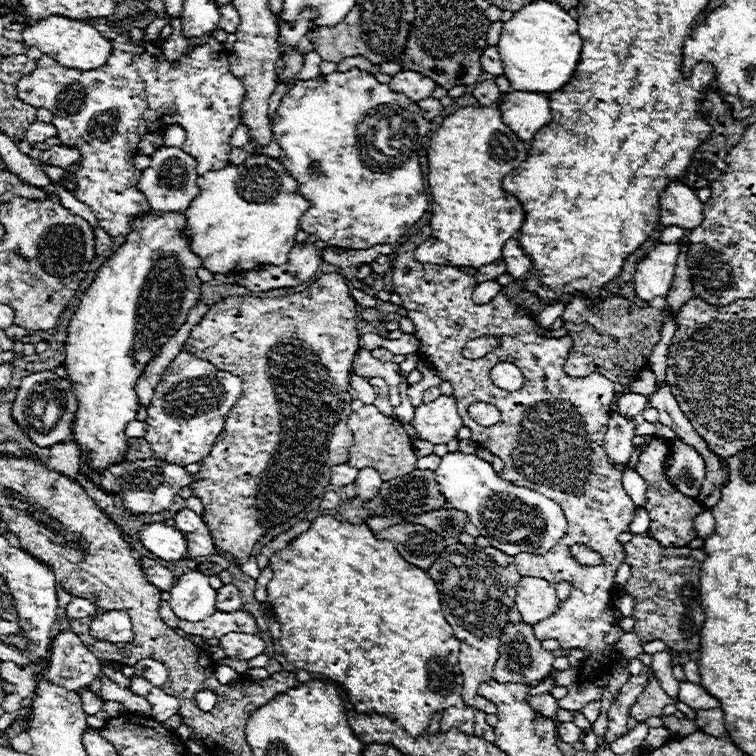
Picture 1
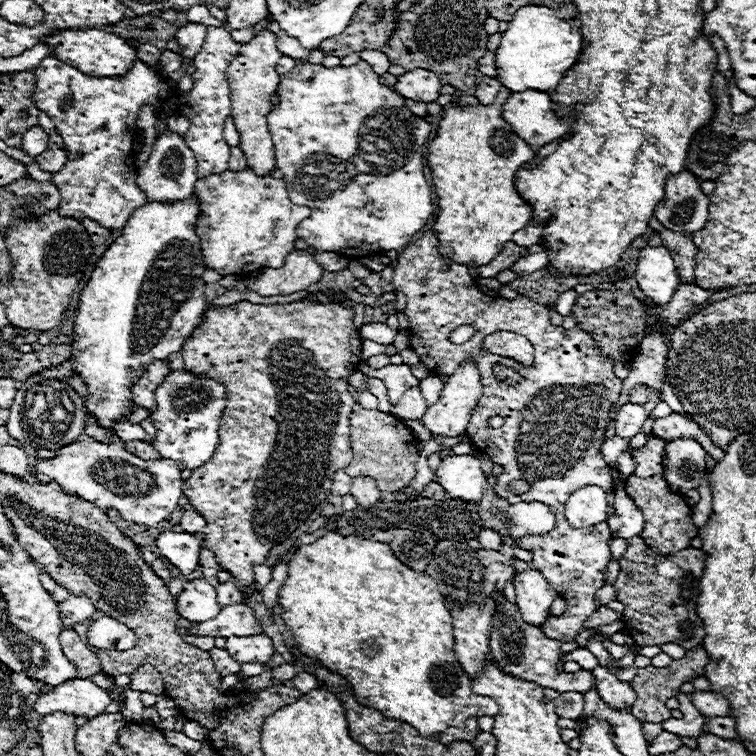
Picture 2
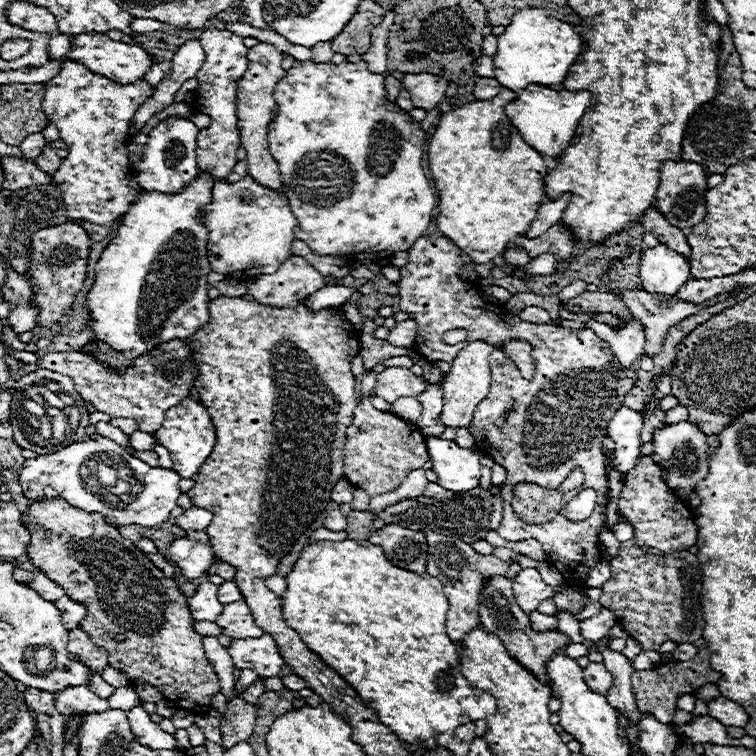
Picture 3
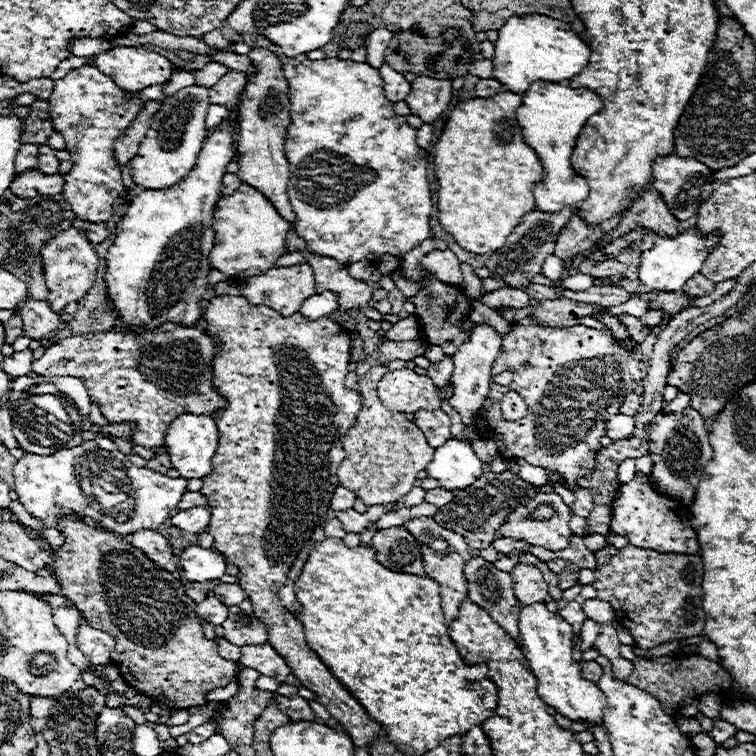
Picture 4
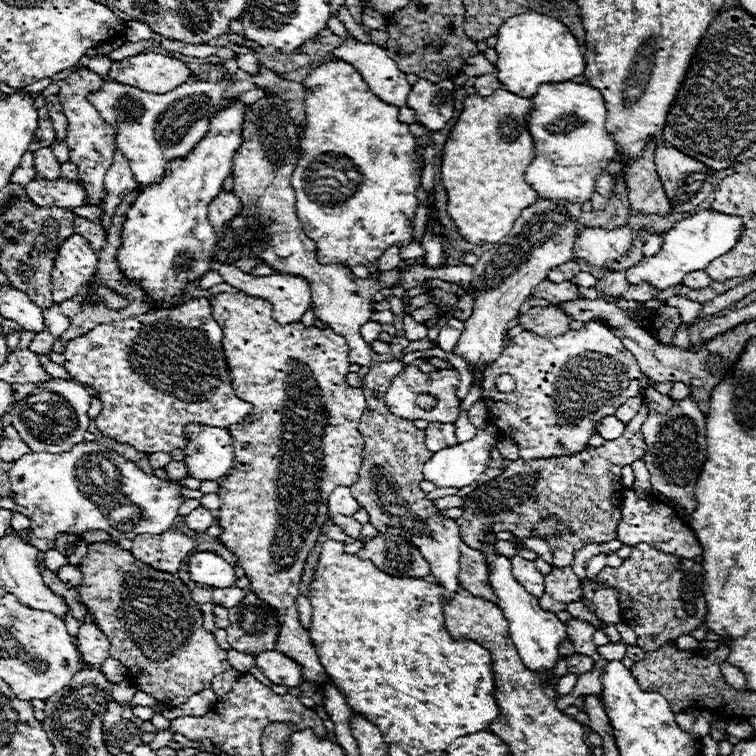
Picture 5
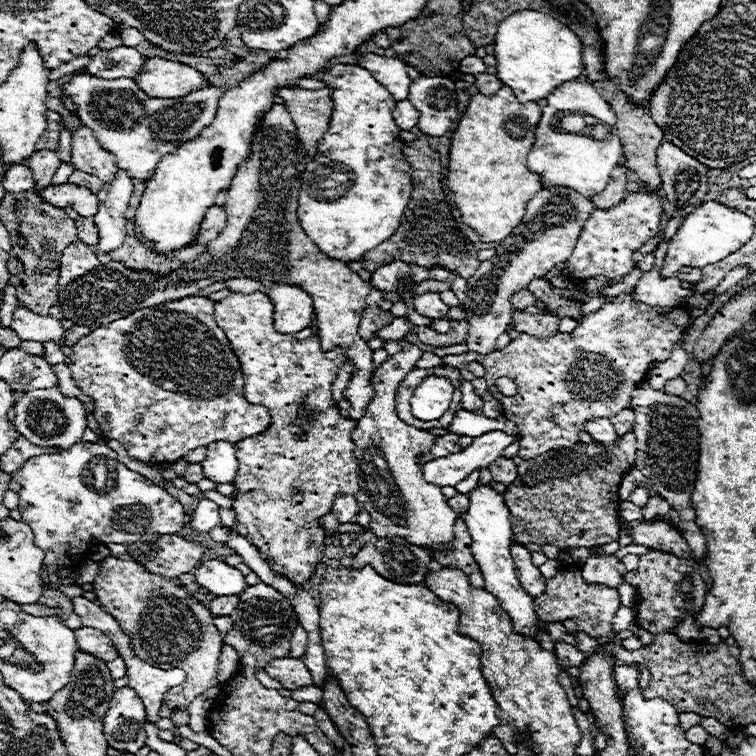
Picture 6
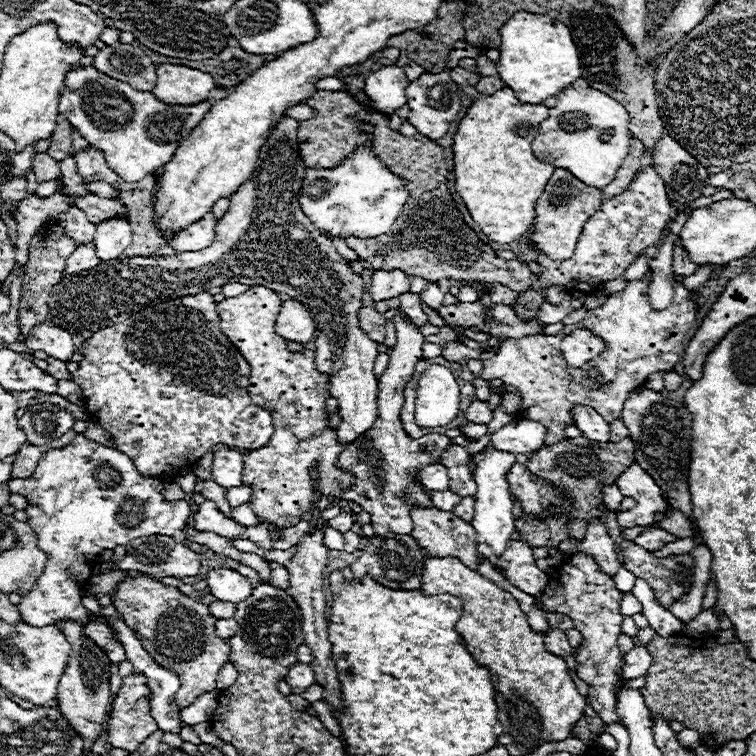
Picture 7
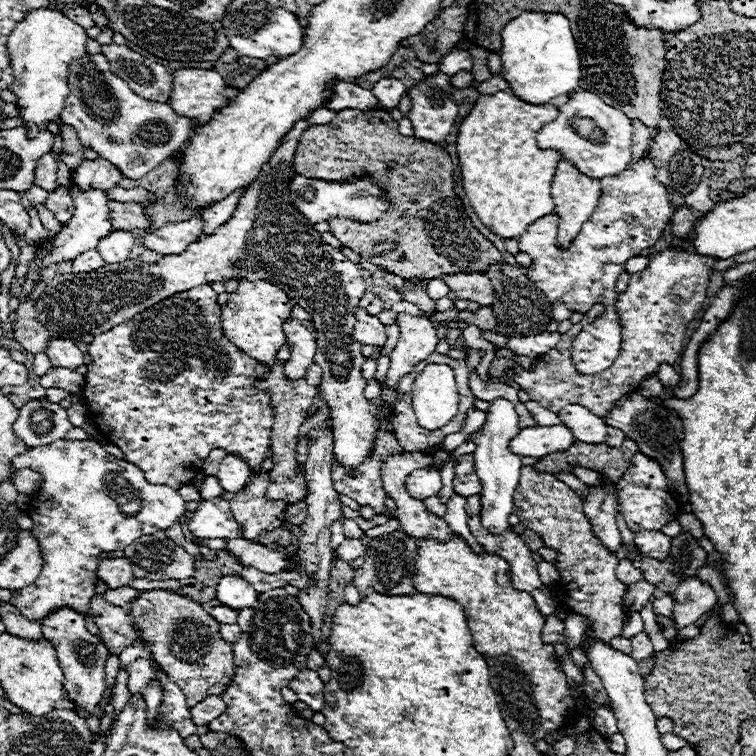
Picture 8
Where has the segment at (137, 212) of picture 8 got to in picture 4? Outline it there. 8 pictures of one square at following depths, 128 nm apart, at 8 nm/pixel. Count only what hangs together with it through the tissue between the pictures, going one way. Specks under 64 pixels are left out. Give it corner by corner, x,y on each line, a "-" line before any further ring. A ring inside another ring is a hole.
24,172
24,174
16,174
16,180
12,180
10,190
16,192
16,196
20,198
36,198
40,194
62,194
64,192
64,178
62,174
56,176
44,176
42,172

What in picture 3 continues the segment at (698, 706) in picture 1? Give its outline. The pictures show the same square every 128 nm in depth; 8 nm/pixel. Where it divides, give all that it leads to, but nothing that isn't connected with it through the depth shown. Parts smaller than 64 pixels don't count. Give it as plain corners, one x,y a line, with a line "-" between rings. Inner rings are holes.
724,696
708,702
708,714
712,718
720,720
724,726
736,726
736,728
744,728
748,724
748,718
750,718
748,712
740,704
732,702

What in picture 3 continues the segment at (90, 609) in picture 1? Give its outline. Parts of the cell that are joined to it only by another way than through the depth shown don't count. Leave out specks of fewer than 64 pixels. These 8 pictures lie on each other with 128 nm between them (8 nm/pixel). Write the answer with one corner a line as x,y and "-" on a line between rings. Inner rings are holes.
72,598
56,600
54,604
56,604
56,608
60,608
60,614
62,614
62,620
64,620
64,628
68,628
68,630
78,628
80,622
84,620
84,616
86,616
86,608
82,604
74,602

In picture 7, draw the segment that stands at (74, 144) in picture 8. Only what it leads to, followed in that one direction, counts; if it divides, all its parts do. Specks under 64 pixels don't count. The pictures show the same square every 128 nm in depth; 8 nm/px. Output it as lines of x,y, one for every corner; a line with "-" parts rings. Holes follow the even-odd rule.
62,114
58,116
56,124
58,124
56,126
56,152
48,152
48,154
60,162
60,160
74,154
74,150
72,150
72,124

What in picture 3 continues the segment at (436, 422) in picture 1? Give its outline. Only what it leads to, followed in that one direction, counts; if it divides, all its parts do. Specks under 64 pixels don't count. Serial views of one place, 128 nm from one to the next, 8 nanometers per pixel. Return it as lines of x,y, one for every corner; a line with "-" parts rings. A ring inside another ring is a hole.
476,340
470,342
464,350
458,352
456,360
452,362
450,372
446,374
444,382
442,382
442,398
444,398
444,408
440,414
440,422
444,426
468,426
472,422
472,414
476,404
480,404
480,400
486,398
486,394
490,392
490,364
488,358
492,354
494,346
490,346
484,340

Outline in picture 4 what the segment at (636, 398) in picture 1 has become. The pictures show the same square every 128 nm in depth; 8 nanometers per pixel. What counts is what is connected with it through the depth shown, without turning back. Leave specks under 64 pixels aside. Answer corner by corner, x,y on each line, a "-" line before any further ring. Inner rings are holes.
614,414
606,420
606,436
612,440
628,438
634,432
634,418
624,414
-
624,460
624,462
620,464
620,468
618,468
620,484
626,484
626,482
630,482
630,480
634,478
634,472
636,472
636,468
634,468
634,460

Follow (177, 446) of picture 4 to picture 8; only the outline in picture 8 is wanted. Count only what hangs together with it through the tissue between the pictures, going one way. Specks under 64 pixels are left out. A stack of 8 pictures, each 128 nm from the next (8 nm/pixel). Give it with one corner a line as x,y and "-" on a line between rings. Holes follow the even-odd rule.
228,454
220,468
218,468
218,474
216,478
220,480
220,486
226,490
226,492
238,492
244,488
244,484
248,482
248,476
250,476
250,468
244,460
240,460
238,456
232,456

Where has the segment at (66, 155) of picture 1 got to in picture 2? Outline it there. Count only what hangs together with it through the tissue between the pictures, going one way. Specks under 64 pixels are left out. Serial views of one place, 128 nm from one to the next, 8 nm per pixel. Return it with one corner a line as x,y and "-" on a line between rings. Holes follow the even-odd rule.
46,150
46,152
42,152
38,158
36,158
36,162
40,164
40,170
44,170
44,172
58,172
58,170
62,170
64,168
64,164
66,164
66,152
64,150

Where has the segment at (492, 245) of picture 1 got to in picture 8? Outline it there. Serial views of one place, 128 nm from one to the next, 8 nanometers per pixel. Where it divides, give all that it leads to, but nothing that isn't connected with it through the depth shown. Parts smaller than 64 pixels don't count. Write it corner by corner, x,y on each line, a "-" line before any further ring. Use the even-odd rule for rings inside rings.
508,90
480,96
460,124
456,146
464,192
476,216
502,240
518,238
532,222
554,212
550,184
560,152
538,148
536,132
556,116
554,104
528,104

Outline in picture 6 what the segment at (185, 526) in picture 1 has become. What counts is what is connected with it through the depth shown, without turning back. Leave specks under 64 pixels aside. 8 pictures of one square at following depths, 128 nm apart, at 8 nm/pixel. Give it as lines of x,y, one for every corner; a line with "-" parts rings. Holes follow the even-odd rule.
206,498
200,500
200,504
192,516
190,526
198,532
210,532
212,528
220,526
220,510
214,508
212,500
206,500

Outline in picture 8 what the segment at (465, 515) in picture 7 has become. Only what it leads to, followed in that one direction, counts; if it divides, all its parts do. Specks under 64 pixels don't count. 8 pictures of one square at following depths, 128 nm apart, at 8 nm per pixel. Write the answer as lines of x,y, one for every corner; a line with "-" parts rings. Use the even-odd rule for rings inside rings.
468,496
466,498
466,514
468,514
468,526
476,538
476,542
486,552
496,552
498,556
504,556
510,564
514,588
520,588
524,592
532,592
542,586
542,580
538,576
538,564
532,560
530,548
522,542
522,538
512,530
504,530
502,534
492,534
486,530
480,522
480,510
482,502
480,496

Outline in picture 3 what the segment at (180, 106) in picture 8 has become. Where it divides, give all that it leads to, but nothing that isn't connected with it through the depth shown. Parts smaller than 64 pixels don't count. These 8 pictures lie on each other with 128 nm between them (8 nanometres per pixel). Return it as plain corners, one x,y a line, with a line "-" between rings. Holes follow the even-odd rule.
80,34
74,40
74,48
68,54
70,60
84,64
88,70
108,76
110,80
116,80
118,84
132,84
140,78
144,78
144,74
152,68
152,58
150,54
140,48
140,46
132,46
132,44
124,44
124,42
114,42
110,38
106,38
104,34

